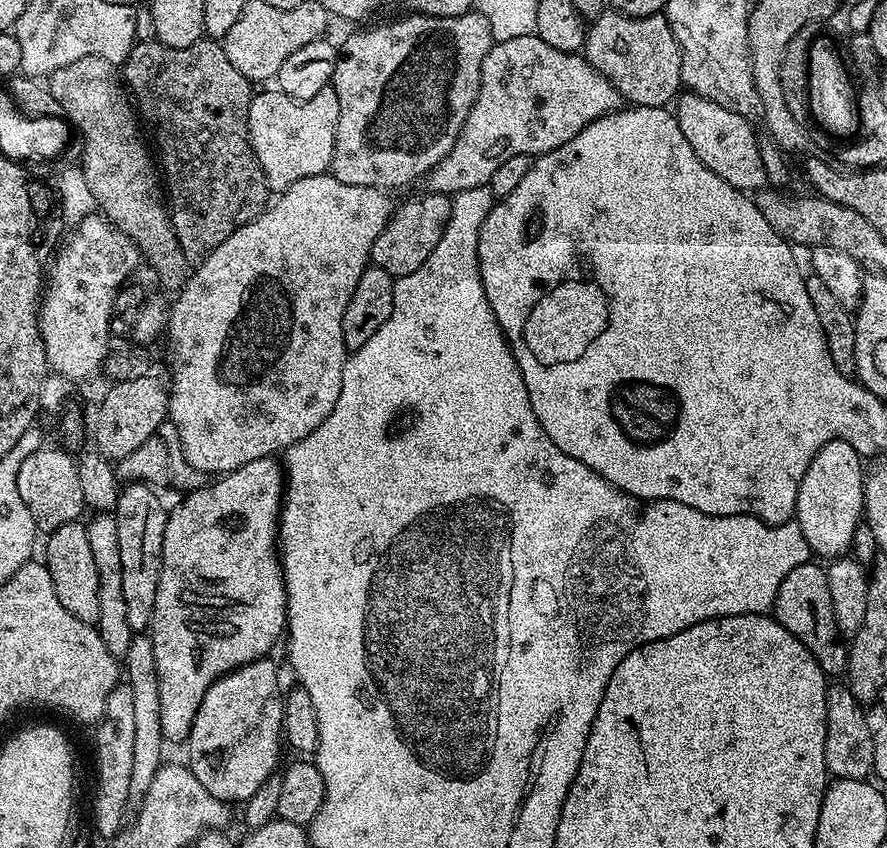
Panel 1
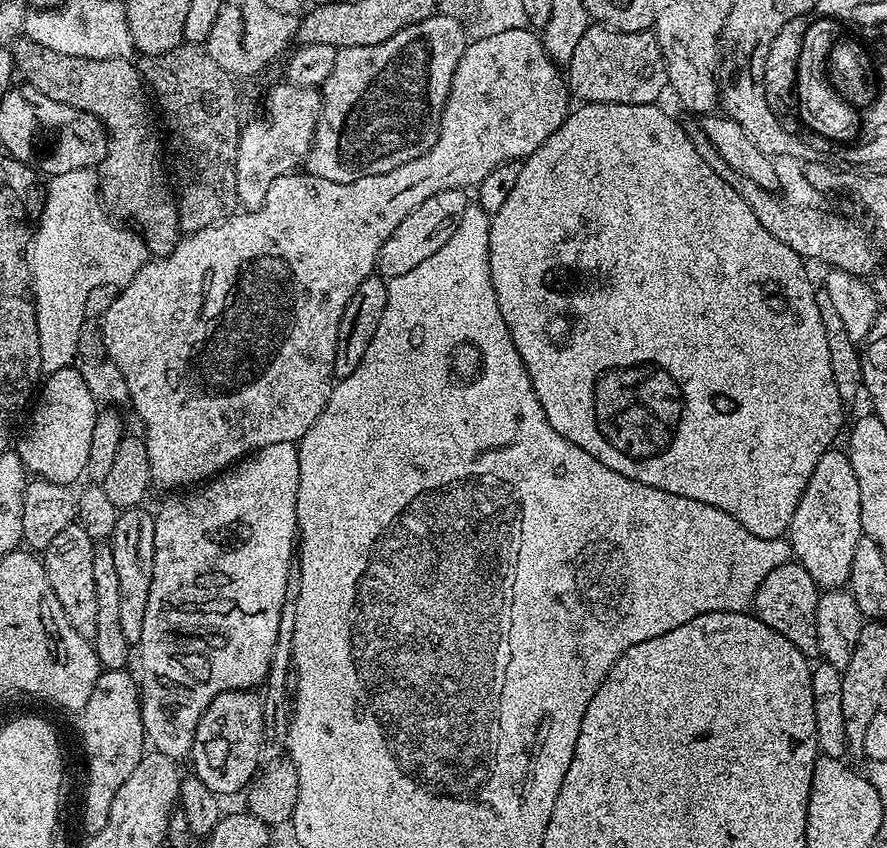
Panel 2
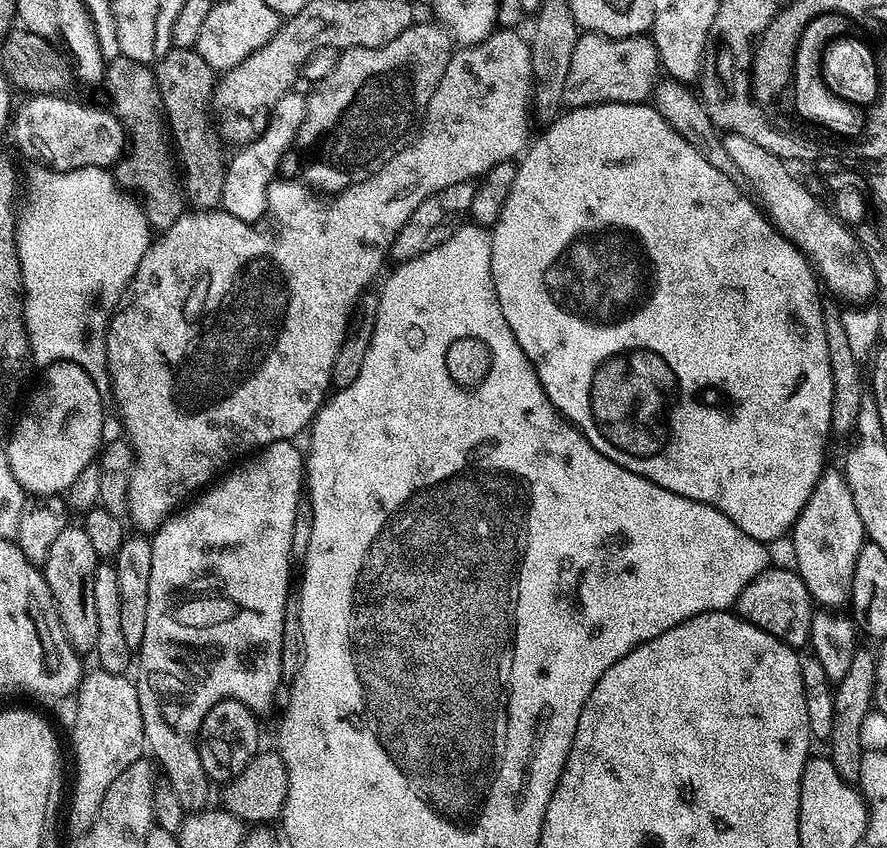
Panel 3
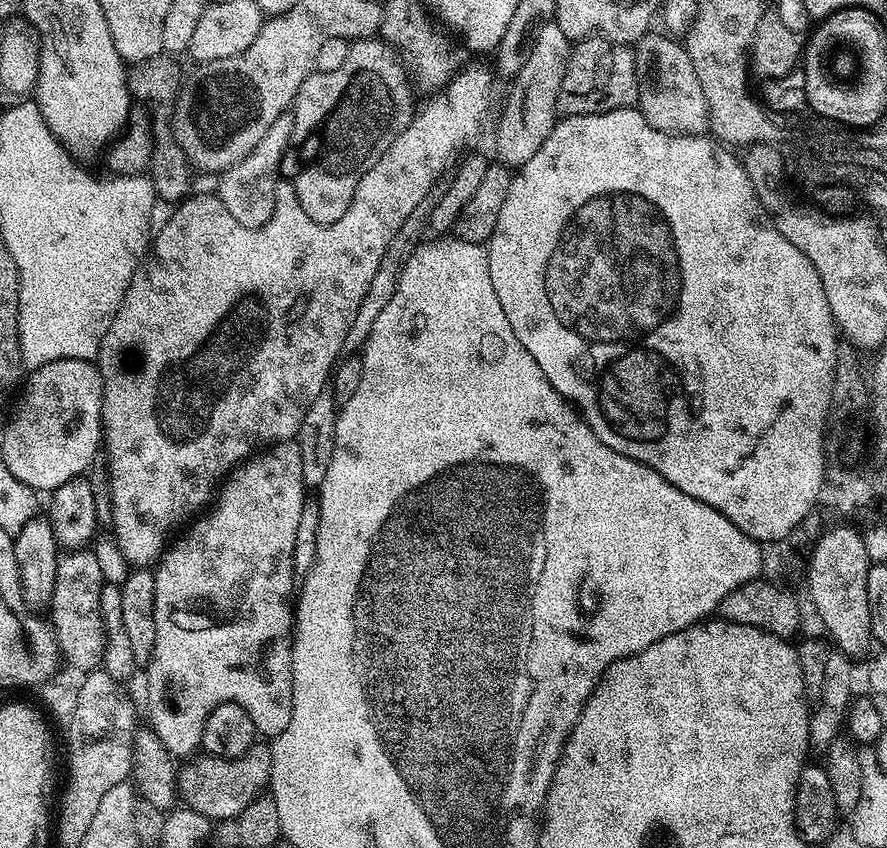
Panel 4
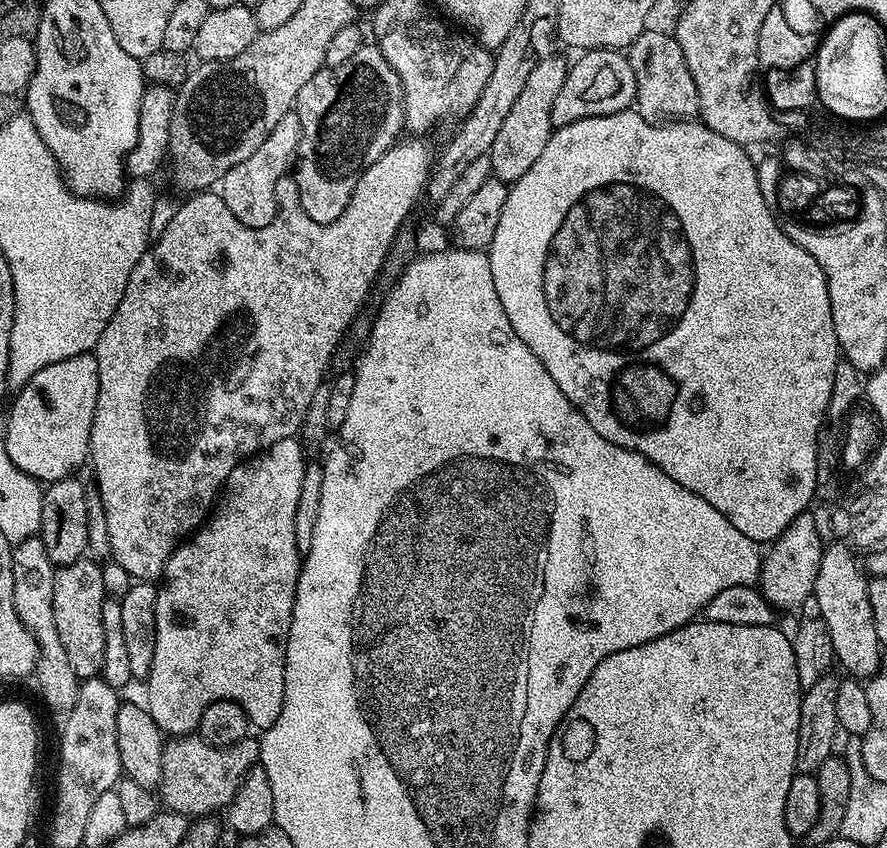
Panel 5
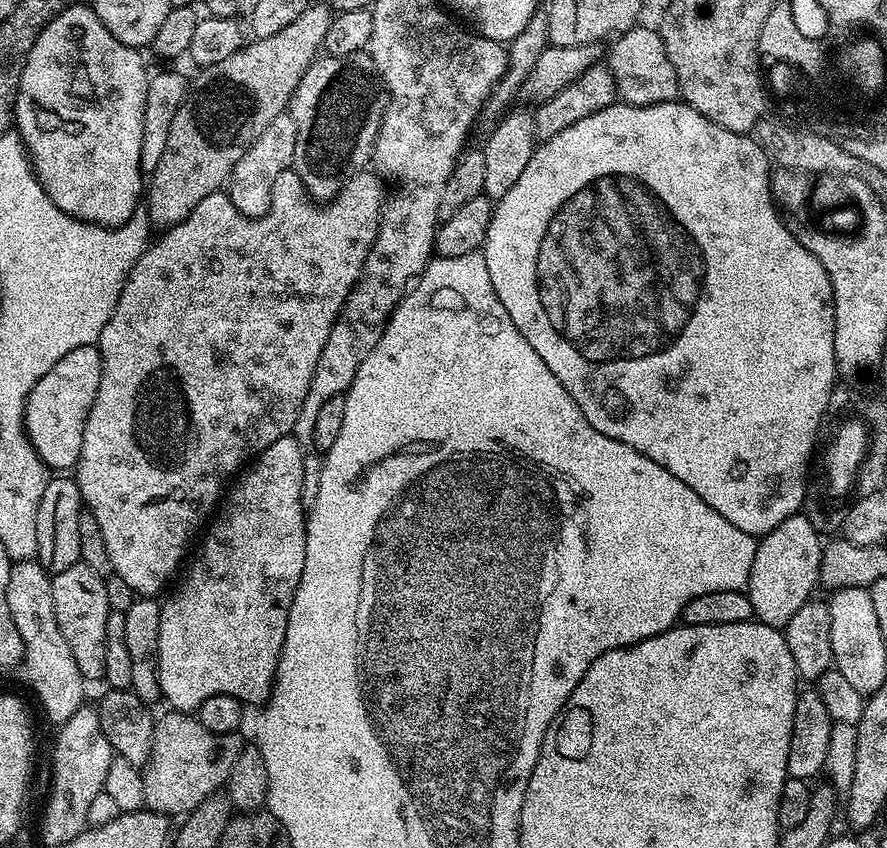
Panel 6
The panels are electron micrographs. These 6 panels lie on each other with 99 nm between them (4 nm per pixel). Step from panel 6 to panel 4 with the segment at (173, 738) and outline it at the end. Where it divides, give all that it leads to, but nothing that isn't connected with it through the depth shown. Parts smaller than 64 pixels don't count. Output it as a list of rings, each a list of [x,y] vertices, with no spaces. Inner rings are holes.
[[[264,742],[252,743],[246,754],[233,760],[207,754],[189,759],[185,763],[189,764],[184,769],[181,767],[178,772],[178,792],[183,803],[213,822],[229,820],[242,814],[249,802],[255,800],[272,783],[272,750],[267,743],[260,743]]]

